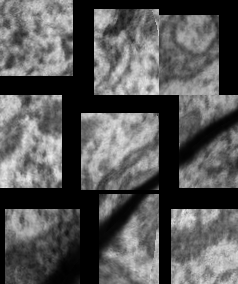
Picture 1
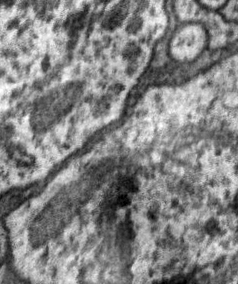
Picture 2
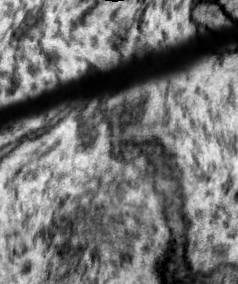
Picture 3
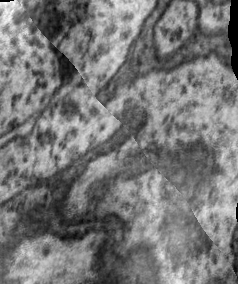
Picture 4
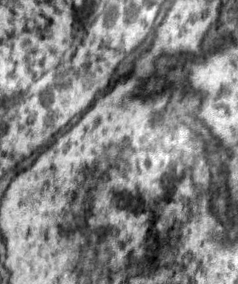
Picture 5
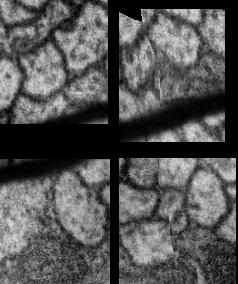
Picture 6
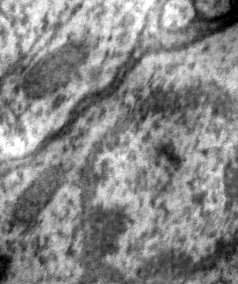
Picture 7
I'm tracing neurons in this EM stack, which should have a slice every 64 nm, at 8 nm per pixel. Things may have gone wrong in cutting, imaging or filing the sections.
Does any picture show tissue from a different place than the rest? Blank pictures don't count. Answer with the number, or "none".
6

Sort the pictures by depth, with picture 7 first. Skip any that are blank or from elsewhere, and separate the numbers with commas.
7, 2, 1, 4, 3, 5

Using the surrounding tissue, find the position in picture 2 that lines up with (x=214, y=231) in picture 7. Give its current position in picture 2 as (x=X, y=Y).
(x=222, y=260)

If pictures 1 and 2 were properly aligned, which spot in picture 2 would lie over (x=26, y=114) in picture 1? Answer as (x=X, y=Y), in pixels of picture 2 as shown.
(x=20, y=111)

